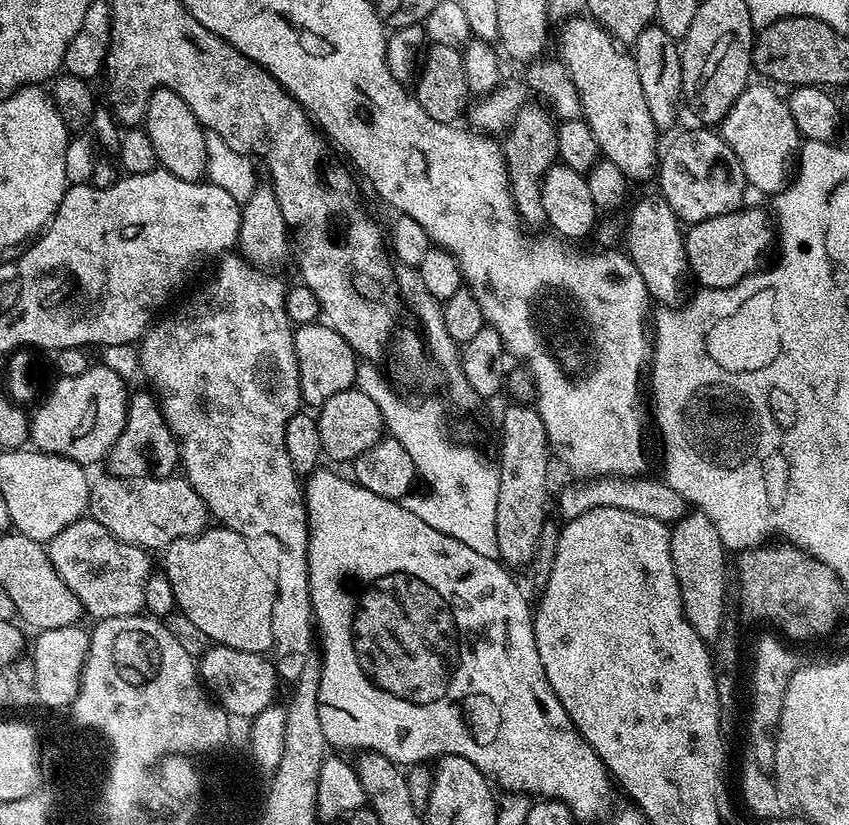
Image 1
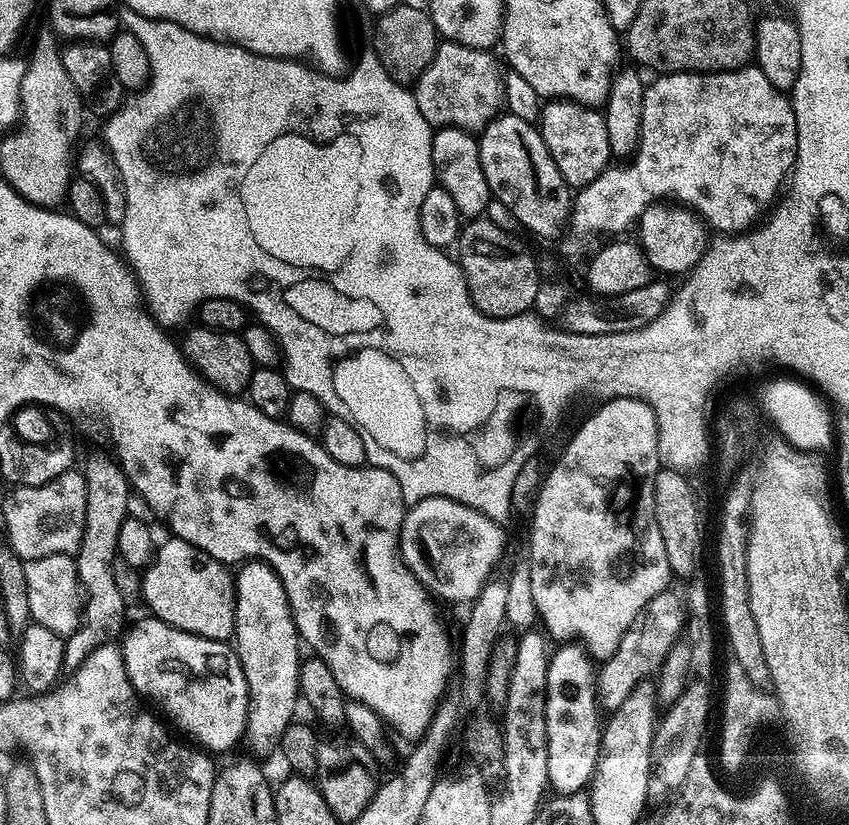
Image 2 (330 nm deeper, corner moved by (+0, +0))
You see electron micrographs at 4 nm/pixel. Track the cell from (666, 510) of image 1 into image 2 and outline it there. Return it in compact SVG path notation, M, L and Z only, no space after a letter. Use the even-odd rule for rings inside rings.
M431 496L405 511L400 557L433 597L467 605L476 599L504 556L504 532L500 528L497 521L462 502Z

